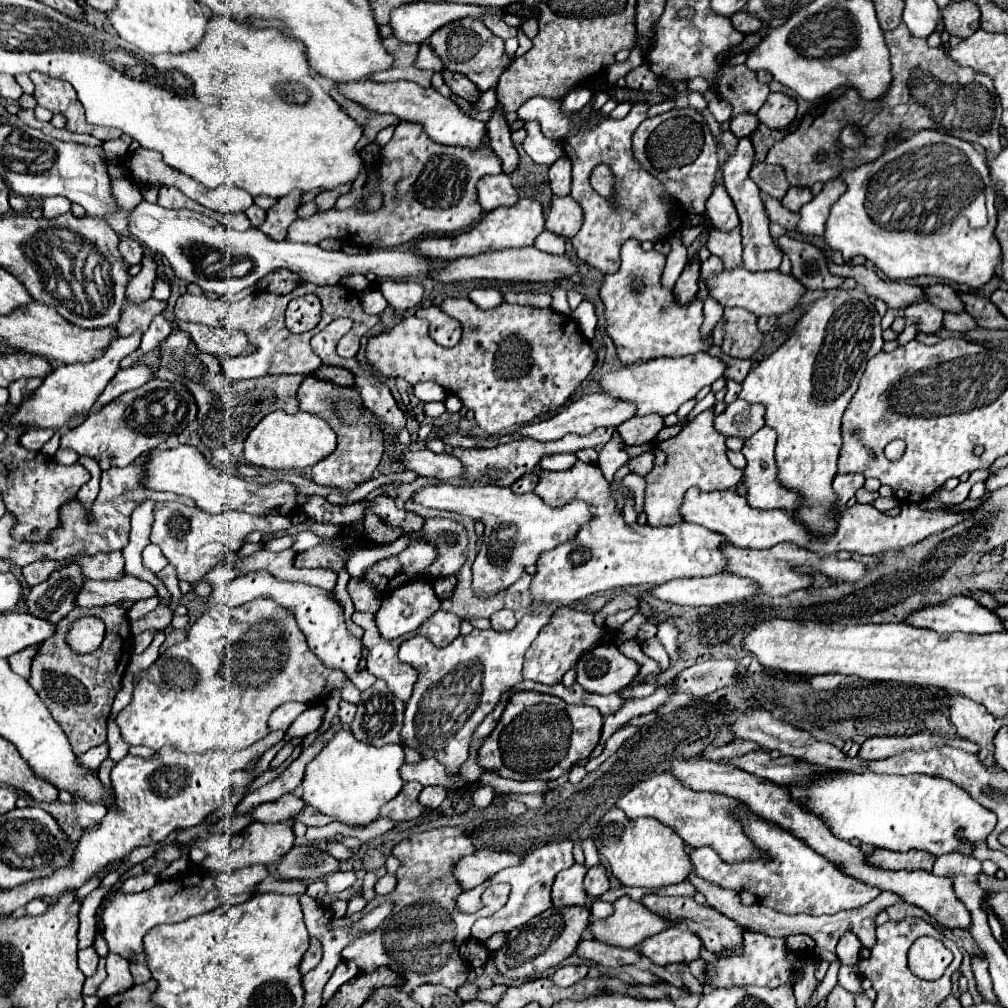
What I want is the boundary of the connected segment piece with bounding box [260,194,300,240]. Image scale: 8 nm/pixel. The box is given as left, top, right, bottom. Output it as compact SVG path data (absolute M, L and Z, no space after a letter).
M286 194L286 198L280 198L278 204L270 212L266 212L266 220L260 230L272 240L284 240L290 222L296 220L298 198L300 194Z

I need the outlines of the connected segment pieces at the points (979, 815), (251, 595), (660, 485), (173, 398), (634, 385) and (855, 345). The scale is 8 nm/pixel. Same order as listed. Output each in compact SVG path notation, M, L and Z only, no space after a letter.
M842 774L810 786L792 786L790 792L802 806L820 814L838 838L858 838L862 844L896 852L926 850L934 856L950 852L972 856L974 846L984 842L996 826L996 814L982 808L966 790L928 774Z
M264 570L242 574L242 576L234 578L232 582L224 584L224 604L228 604L228 606L242 606L242 604L258 600L258 598L270 598L280 608L290 610L294 614L294 620L300 626L300 630L304 630L304 634L308 638L308 644L314 650L314 654L326 666L344 670L344 674L356 684L358 690L364 692L366 688L370 688L376 682L376 678L372 674L368 674L366 670L358 672L362 644L360 644L358 638L348 634L346 624L344 624L342 606L332 598L332 594L328 594L326 590L322 590L318 586L310 586L310 584L304 584L304 582L282 582L282 580L274 578L270 572L264 572Z
M708 408L694 418L692 424L680 430L670 440L664 440L654 450L654 468L644 476L644 512L652 526L678 526L682 524L680 506L688 488L696 486L704 492L732 490L742 478L742 470L734 468L726 456L726 436L714 428L714 410Z
M156 378L138 390L120 394L98 412L90 414L80 426L70 428L60 438L60 448L70 448L78 456L94 458L102 470L112 466L128 466L140 454L154 450L170 436L178 436L196 418L192 394L178 382Z
M706 352L680 356L680 358L656 358L656 360L624 366L618 372L604 374L602 392L608 392L622 400L636 402L638 416L648 416L648 414L668 416L674 414L684 402L694 398L704 386L710 386L718 378L724 378L724 374L726 374L726 364L720 358L710 356Z
M832 288L818 300L814 300L802 318L796 322L788 340L772 352L768 358L758 362L758 366L742 382L742 392L738 398L746 402L760 402L766 406L766 426L778 432L776 444L776 464L778 478L786 488L798 490L804 494L804 506L798 510L798 518L814 532L828 534L834 532L834 512L836 496L832 492L832 478L836 476L836 460L840 454L842 438L842 414L856 394L858 382L864 374L864 368L872 356L876 356L884 346L880 314L874 310L874 304L862 290L844 290Z

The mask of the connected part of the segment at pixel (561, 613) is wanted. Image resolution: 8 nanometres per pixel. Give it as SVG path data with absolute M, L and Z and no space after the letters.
M556 608L550 622L540 630L538 638L532 642L530 650L524 658L524 678L542 682L542 684L558 684L562 676L578 662L580 654L590 650L596 642L616 638L616 630L606 626L594 624L594 614L588 610L574 610L574 608Z

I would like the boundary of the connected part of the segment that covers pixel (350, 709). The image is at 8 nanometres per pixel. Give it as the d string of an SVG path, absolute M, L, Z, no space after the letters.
M342 700L340 702L340 724L342 726L350 726L352 720L354 720L354 716L356 716L356 706Z

